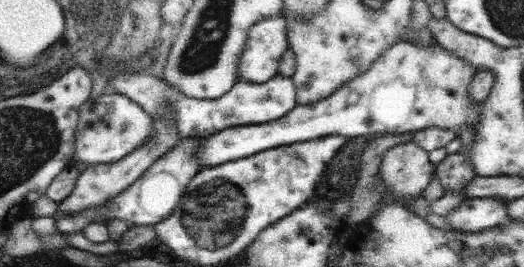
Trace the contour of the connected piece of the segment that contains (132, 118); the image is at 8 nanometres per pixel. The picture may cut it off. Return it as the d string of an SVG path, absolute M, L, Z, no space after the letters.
M111 90L111 94L103 94L97 100L87 100L81 106L79 122L77 122L77 142L73 150L73 162L85 164L115 164L129 156L131 152L143 148L153 138L155 120L147 116L135 102L129 102L125 96Z

